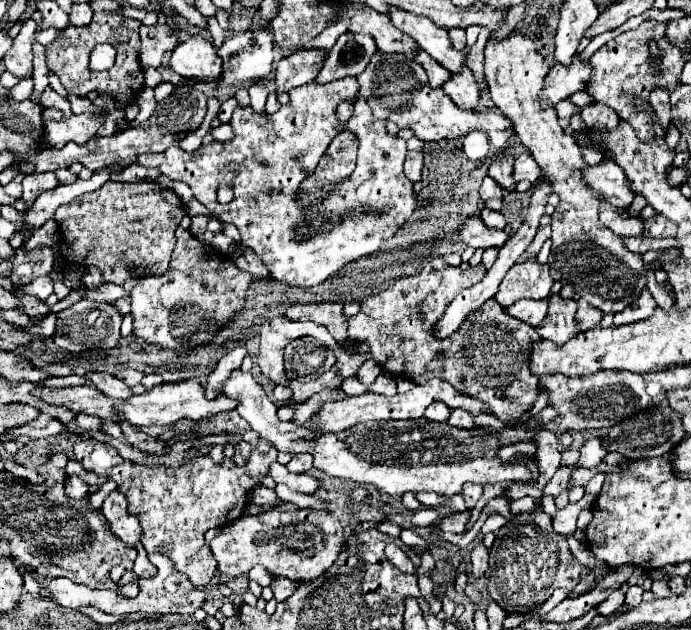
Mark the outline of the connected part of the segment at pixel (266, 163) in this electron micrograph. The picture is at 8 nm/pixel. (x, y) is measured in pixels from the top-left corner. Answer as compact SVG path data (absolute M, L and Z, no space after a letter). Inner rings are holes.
M343 77L325 85L307 83L289 91L289 103L281 105L281 109L273 115L255 113L251 107L237 105L229 121L235 133L231 141L223 143L213 141L209 145L201 145L197 151L191 153L179 147L169 147L165 151L167 159L159 167L159 171L173 181L187 183L195 199L203 203L221 223L233 223L239 229L241 245L253 249L253 253L267 265L275 281L295 287L319 285L329 275L343 269L347 263L379 251L379 247L403 227L403 223L411 217L411 213L417 207L417 193L413 189L413 183L405 179L403 173L403 161L407 153L405 141L387 133L385 123L373 117L369 105L365 103L365 99L357 95L357 91L359 91L357 79ZM347 99L355 99L353 115L349 117L347 123L341 123L337 119L337 107L341 101ZM341 131L351 131L359 139L355 171L351 173L351 177L335 185L337 191L333 191L333 195L329 195L325 203L313 203L313 207L301 207L301 203L297 203L297 187L309 175L313 175L331 139ZM221 183L227 183L233 189L233 201L227 205L221 205L217 201L217 187Z

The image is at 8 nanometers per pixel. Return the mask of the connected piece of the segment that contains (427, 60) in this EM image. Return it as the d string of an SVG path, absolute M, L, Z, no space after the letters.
M417 51L415 61L417 61L417 63L421 63L421 65L423 65L423 69L427 71L431 87L441 87L441 85L443 85L443 81L447 81L447 79L449 79L449 71L445 71L445 67L441 67L439 63L433 63L433 57L425 55L425 51Z

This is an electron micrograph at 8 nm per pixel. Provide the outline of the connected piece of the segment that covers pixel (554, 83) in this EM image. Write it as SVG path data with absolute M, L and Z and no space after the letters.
M581 53L573 57L573 63L569 67L561 67L561 63L555 63L547 77L545 87L541 91L541 103L543 105L557 105L561 99L567 99L575 91L583 91L591 79L591 63L581 59Z

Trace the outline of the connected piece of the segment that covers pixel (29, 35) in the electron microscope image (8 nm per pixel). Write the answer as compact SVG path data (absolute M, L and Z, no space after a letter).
M33 19L23 21L19 35L13 39L13 47L3 57L5 69L9 73L13 73L15 77L19 77L19 79L33 73L33 65L31 65L31 59L33 59L31 43L33 43L35 29L37 29L37 23Z

